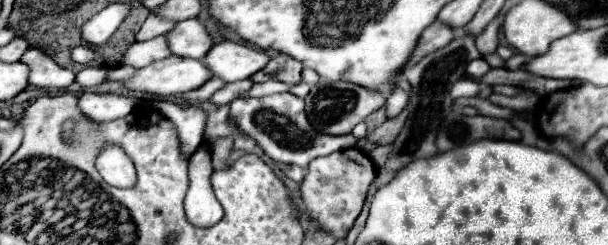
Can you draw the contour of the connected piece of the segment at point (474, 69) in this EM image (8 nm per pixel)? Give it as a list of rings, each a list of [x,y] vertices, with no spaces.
[[[478,58],[476,60],[468,62],[468,64],[466,65],[466,74],[469,77],[476,79],[486,74],[486,72],[488,72],[490,68],[491,67],[484,58]]]

